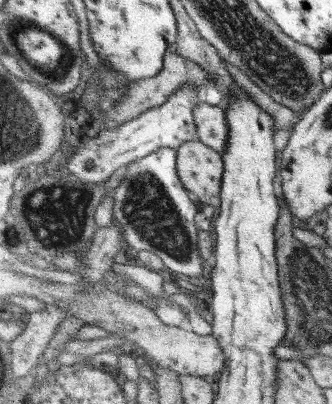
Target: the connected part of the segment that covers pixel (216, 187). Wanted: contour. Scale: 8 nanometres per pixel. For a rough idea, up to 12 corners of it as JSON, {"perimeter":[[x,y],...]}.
{"perimeter":[[183,143],[179,176],[193,197],[221,207],[223,155]]}

